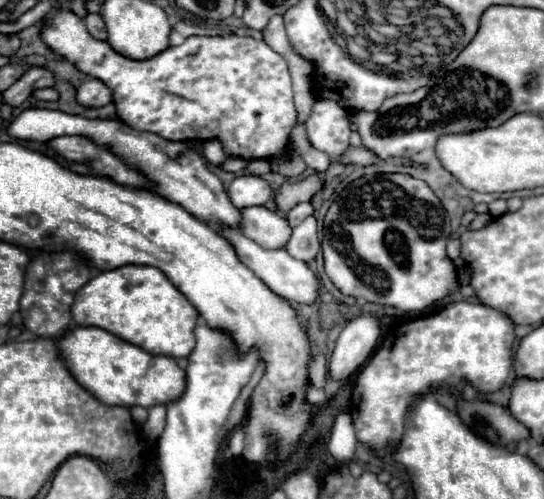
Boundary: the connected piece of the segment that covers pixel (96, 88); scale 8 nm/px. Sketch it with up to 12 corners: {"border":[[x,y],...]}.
{"border":[[90,78],[76,98],[82,106],[98,108],[112,102],[104,82]]}

